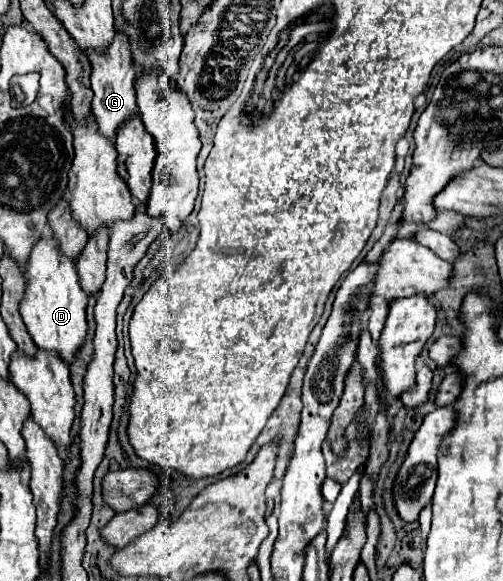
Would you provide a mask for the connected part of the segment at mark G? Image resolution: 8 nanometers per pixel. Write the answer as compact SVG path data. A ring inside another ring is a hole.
M116 33L112 45L108 47L106 55L88 55L90 63L92 63L92 91L94 91L94 101L92 101L92 113L98 121L98 133L102 133L102 137L106 137L108 141L114 143L114 137L118 133L118 129L134 115L138 115L136 109L136 89L134 89L134 81L138 75L136 65L132 63L132 55L130 55L130 47L128 47L128 39L122 37L120 33Z

